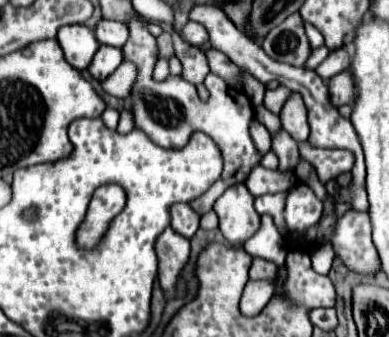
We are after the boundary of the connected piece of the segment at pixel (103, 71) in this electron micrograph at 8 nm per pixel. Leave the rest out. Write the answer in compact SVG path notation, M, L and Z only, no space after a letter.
M101 46L101 50L95 54L95 58L91 60L89 72L95 80L103 82L107 80L123 62L123 52L119 48L111 48L111 46Z

